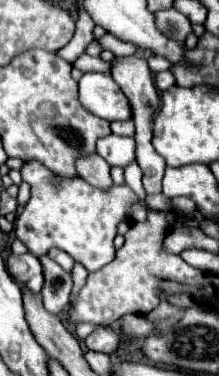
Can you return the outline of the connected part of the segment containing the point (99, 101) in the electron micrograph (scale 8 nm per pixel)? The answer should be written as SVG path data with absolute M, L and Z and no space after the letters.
M86 72L80 78L80 102L94 116L112 120L130 120L130 102L108 72Z

